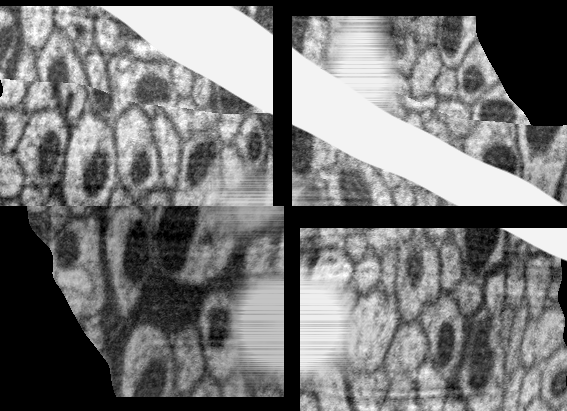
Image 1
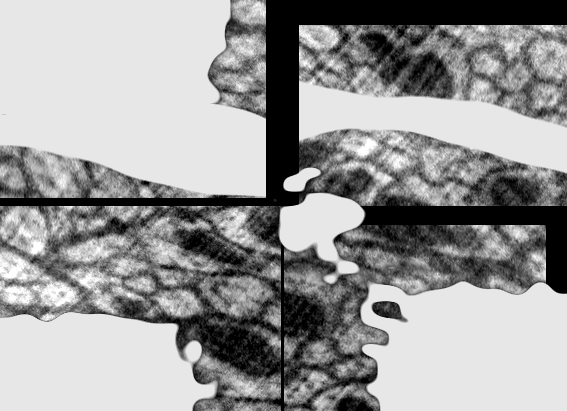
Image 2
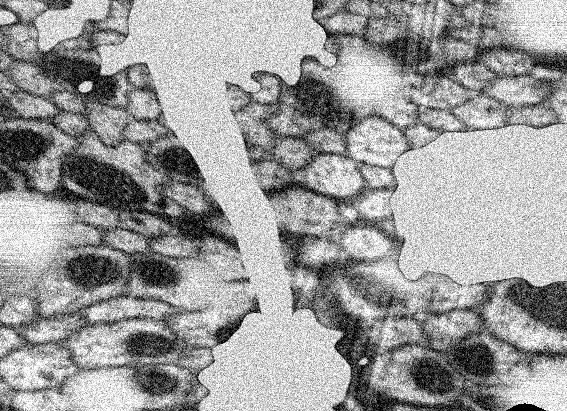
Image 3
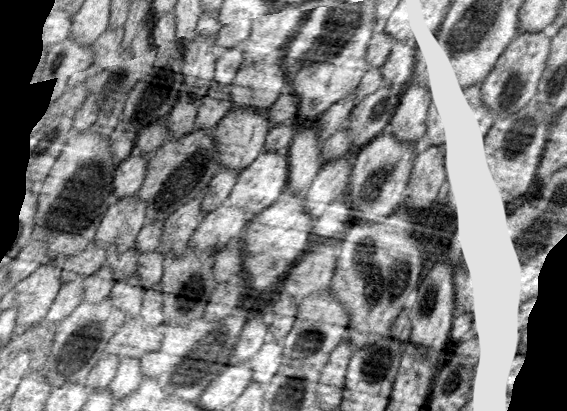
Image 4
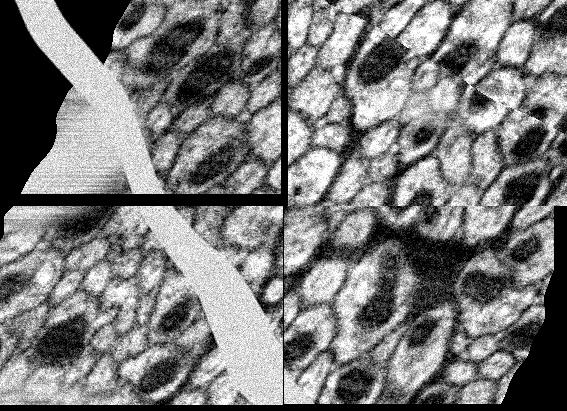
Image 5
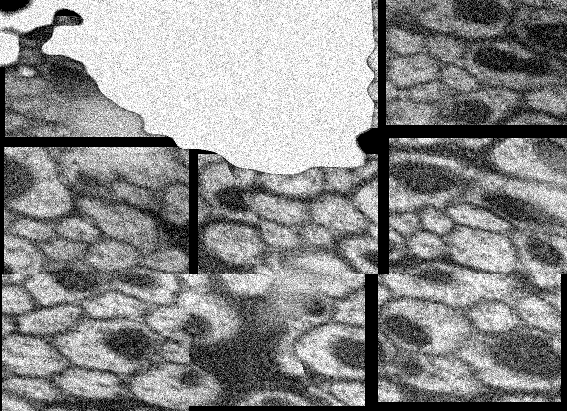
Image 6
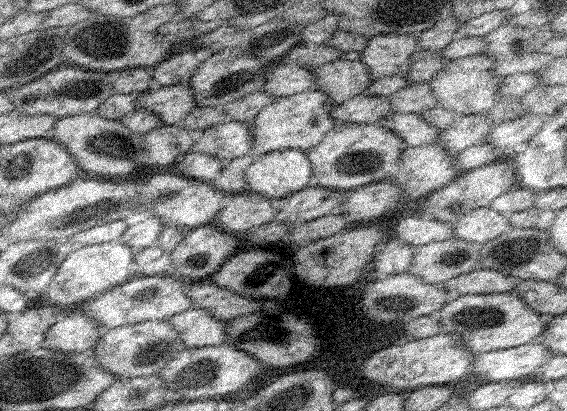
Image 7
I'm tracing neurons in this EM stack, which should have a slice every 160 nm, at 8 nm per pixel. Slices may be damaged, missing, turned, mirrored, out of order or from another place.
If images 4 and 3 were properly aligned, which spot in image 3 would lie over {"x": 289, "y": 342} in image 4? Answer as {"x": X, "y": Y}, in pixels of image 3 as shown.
{"x": 138, "y": 253}

